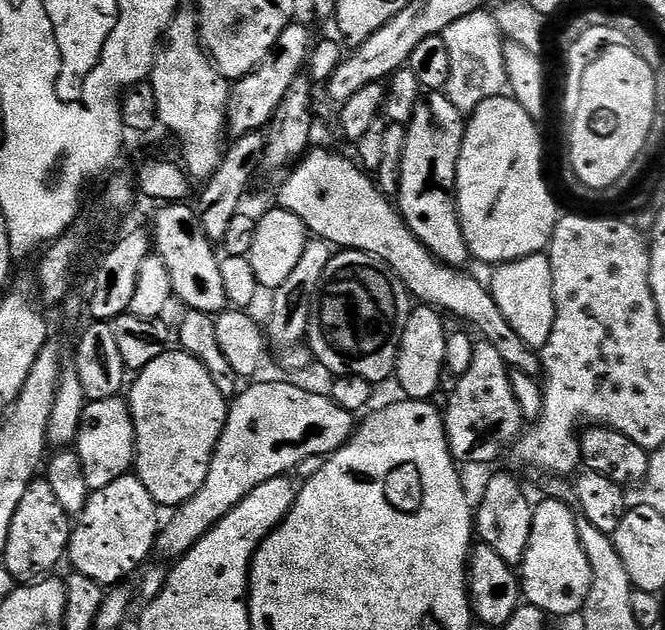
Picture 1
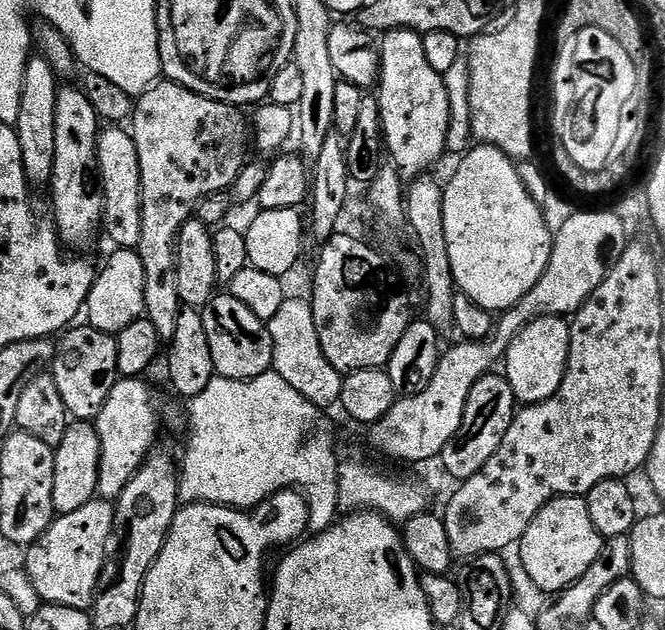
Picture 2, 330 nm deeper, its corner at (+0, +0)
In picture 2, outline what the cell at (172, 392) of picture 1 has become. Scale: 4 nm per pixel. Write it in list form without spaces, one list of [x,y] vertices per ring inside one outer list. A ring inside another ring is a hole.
[[[120,378],[106,398],[106,406],[94,421],[100,439],[100,469],[98,470],[99,499],[116,501],[126,490],[126,482],[144,464],[148,453],[157,447],[156,435],[160,432],[160,416],[156,413],[156,400],[152,388],[140,378]]]

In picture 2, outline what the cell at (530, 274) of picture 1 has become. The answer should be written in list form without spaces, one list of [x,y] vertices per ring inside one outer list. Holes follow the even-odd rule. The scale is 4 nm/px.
[[[543,316],[530,322],[510,342],[508,351],[502,361],[503,375],[510,382],[517,401],[521,405],[541,404],[556,393],[562,386],[562,378],[566,374],[566,362],[570,354],[569,321],[562,316]]]

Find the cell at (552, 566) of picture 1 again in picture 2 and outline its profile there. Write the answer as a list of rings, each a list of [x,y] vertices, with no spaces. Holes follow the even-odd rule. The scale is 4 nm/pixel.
[[[559,496],[537,514],[534,522],[530,522],[518,545],[520,564],[524,567],[525,574],[532,579],[534,587],[559,594],[578,582],[578,578],[582,578],[586,570],[590,570],[604,541],[605,537],[600,535],[594,522],[590,522],[590,510],[585,497]]]

